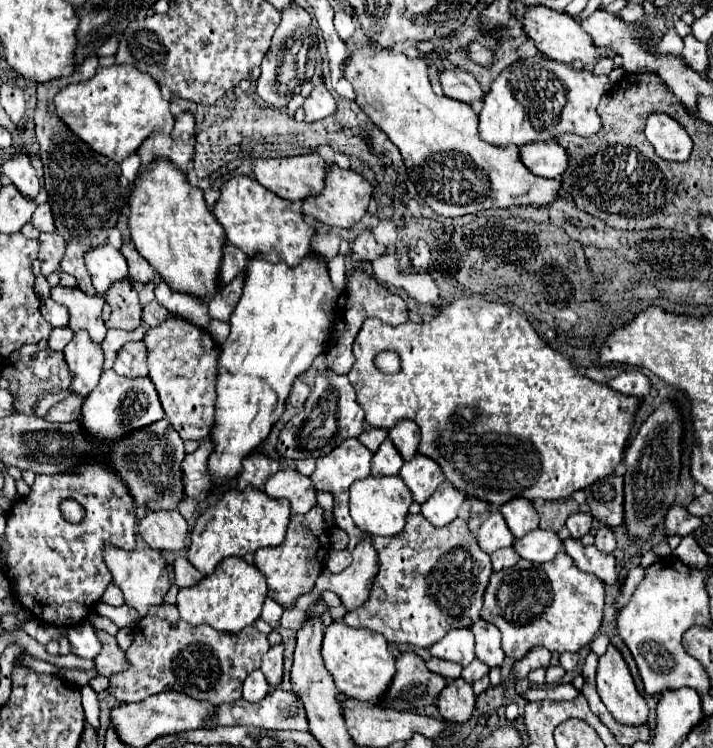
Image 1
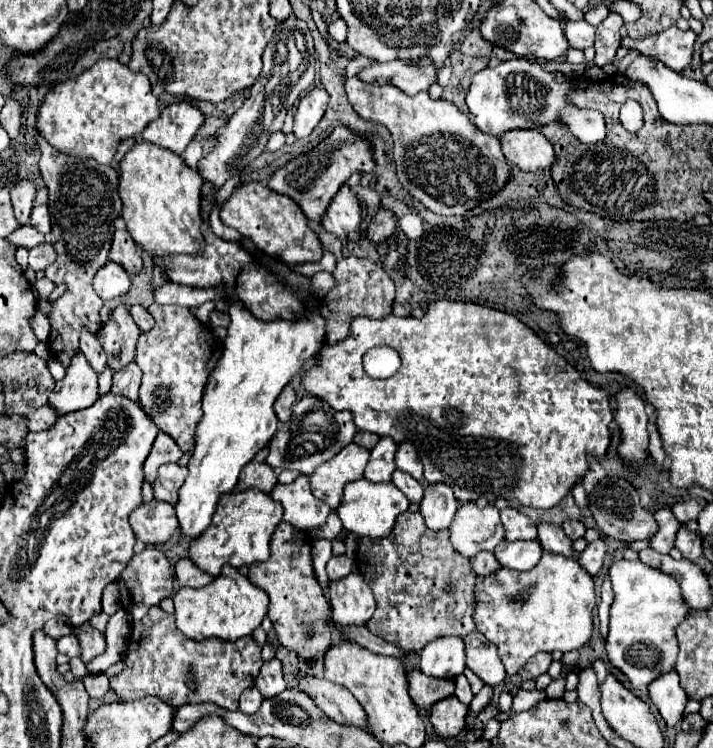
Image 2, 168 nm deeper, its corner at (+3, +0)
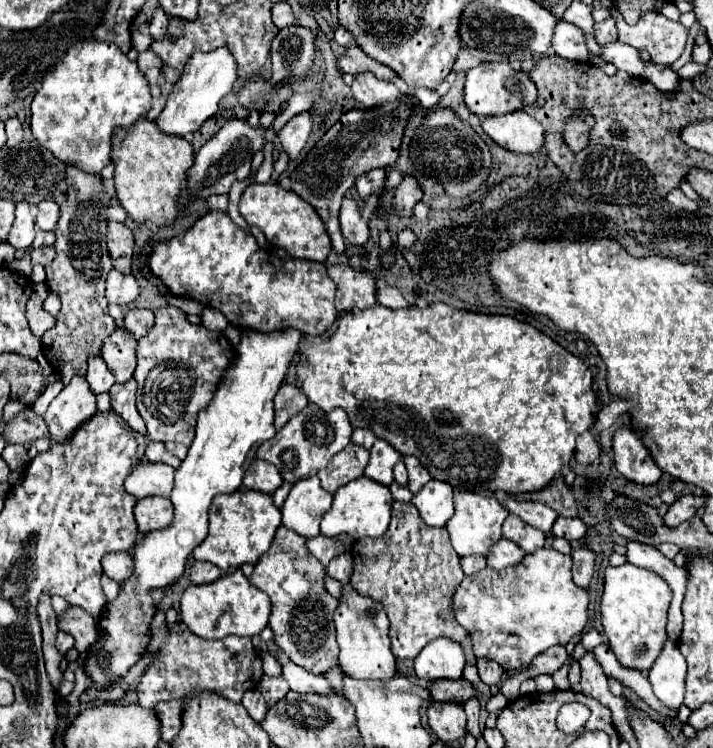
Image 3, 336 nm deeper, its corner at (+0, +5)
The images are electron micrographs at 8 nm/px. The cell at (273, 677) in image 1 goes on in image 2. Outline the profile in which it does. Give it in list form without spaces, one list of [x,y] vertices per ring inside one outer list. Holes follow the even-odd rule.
[[[277,657],[263,663],[255,685],[263,693],[265,699],[275,697],[277,693],[281,693],[287,687],[285,681],[283,681],[283,673],[281,673],[281,661]]]

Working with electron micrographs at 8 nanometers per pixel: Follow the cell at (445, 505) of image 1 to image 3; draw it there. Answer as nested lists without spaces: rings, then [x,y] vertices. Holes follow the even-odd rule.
[[[430,480],[420,492],[412,496],[412,504],[420,512],[424,524],[428,526],[444,526],[452,514],[452,486],[442,480]]]

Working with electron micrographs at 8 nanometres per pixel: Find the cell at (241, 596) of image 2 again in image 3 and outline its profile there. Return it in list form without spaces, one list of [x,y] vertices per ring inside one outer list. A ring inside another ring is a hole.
[[[236,570],[234,574],[228,574],[228,576],[212,582],[212,584],[188,586],[182,594],[182,600],[180,600],[180,616],[182,616],[182,622],[200,638],[214,638],[216,640],[216,638],[226,638],[230,634],[234,634],[234,636],[256,636],[268,626],[270,598],[262,590],[252,586],[250,580],[242,574],[242,570]]]

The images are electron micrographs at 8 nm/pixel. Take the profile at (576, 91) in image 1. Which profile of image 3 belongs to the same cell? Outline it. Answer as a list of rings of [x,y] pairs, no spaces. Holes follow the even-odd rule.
[[[482,62],[466,72],[464,102],[480,118],[508,114],[520,110],[526,104],[536,102],[536,86],[528,78],[528,74],[512,70],[508,62]]]

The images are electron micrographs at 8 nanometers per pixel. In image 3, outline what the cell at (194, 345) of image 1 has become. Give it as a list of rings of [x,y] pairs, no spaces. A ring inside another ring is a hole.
[[[168,306],[156,310],[154,316],[154,328],[138,340],[136,348],[136,406],[148,426],[148,440],[190,446],[194,440],[196,416],[210,404],[228,364],[232,364],[234,346],[222,332],[206,330],[202,324],[190,324],[182,310]]]

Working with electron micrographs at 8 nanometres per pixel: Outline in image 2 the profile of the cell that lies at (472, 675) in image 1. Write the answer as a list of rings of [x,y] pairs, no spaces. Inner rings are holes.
[[[463,673],[457,675],[457,679],[455,679],[455,697],[459,697],[465,705],[469,705],[471,699],[473,699],[473,693],[469,689],[469,681],[467,681],[467,677]]]

